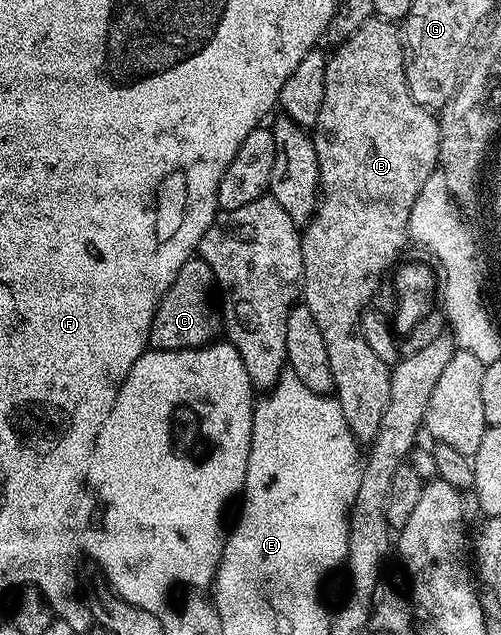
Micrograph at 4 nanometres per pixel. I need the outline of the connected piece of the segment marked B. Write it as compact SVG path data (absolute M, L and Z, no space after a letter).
M374 16L354 32L354 36L339 43L336 50L326 61L326 92L322 96L322 112L318 112L318 120L311 131L314 152L318 156L318 168L320 169L320 189L322 197L318 203L318 209L312 215L312 219L303 227L300 235L300 247L302 248L302 264L308 262L308 278L379 278L383 283L386 275L397 265L400 257L400 249L409 245L408 221L410 212L414 208L414 200L418 192L426 184L438 166L439 148L439 124L438 118L431 110L425 110L412 101L408 91L408 81L404 75L404 57L400 48L399 29L389 19Z

